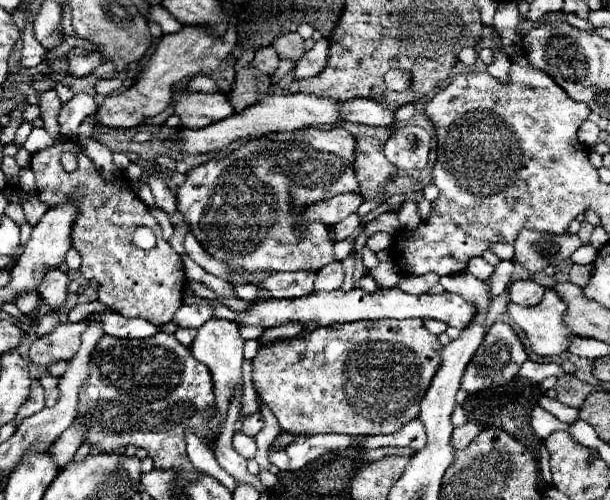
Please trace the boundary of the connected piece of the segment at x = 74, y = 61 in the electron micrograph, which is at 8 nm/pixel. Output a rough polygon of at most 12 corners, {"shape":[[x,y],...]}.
{"shape":[[98,52],[72,56],[70,76],[88,76],[104,58]]}

